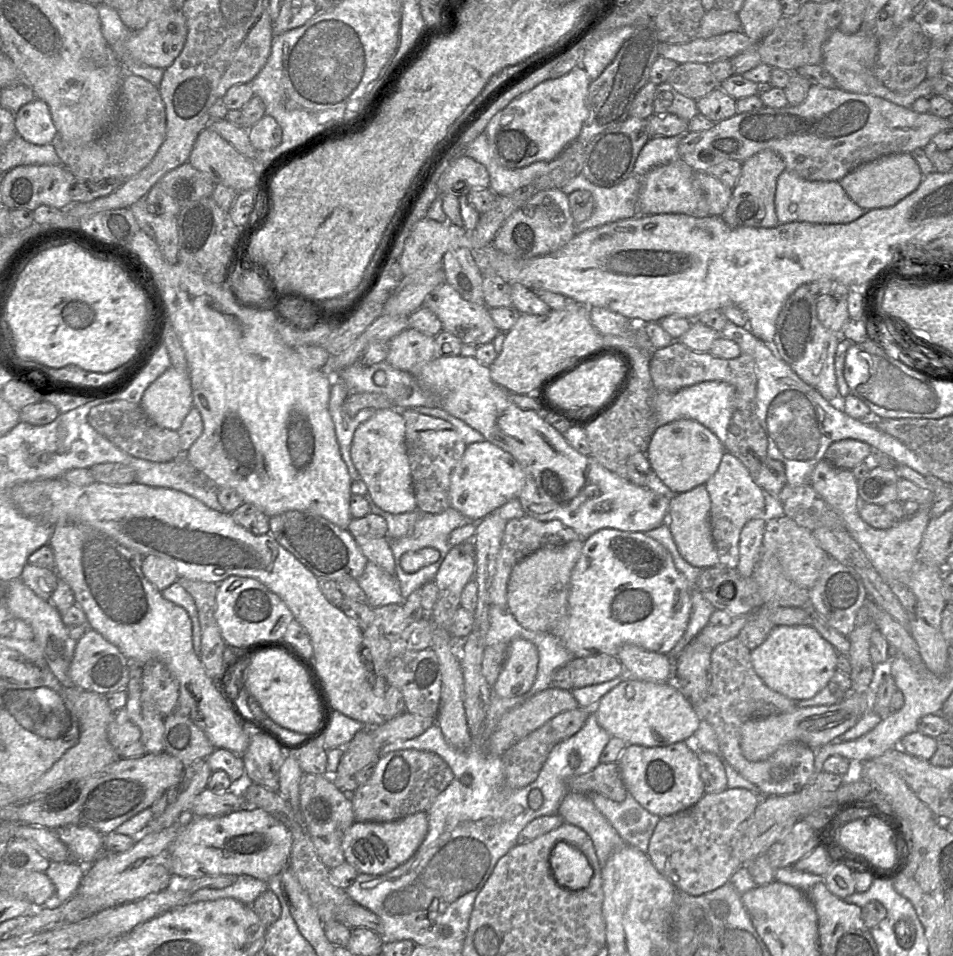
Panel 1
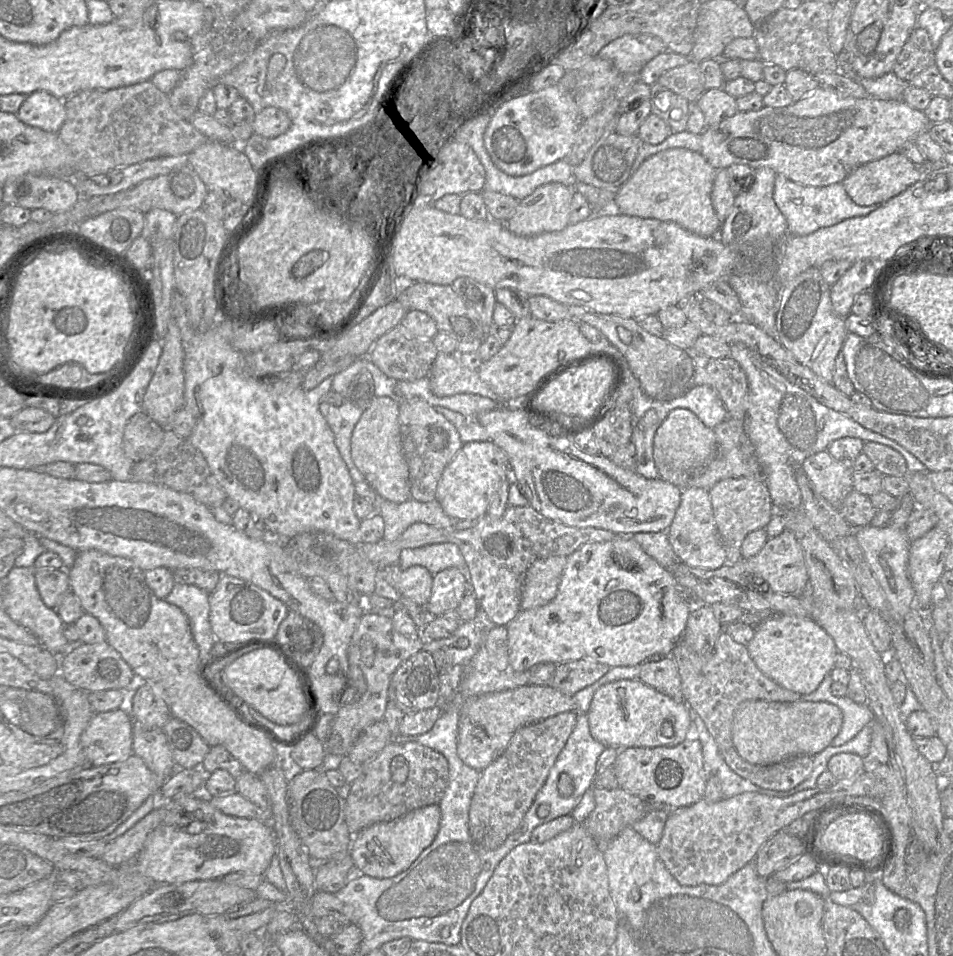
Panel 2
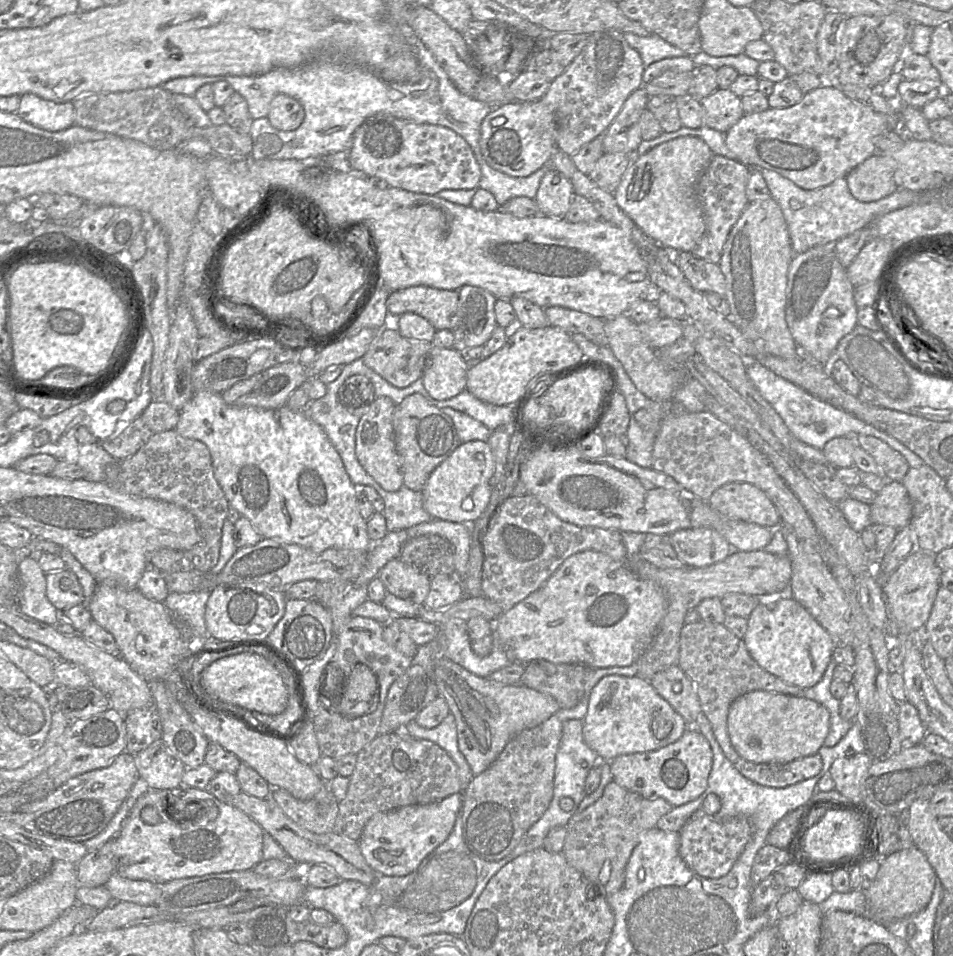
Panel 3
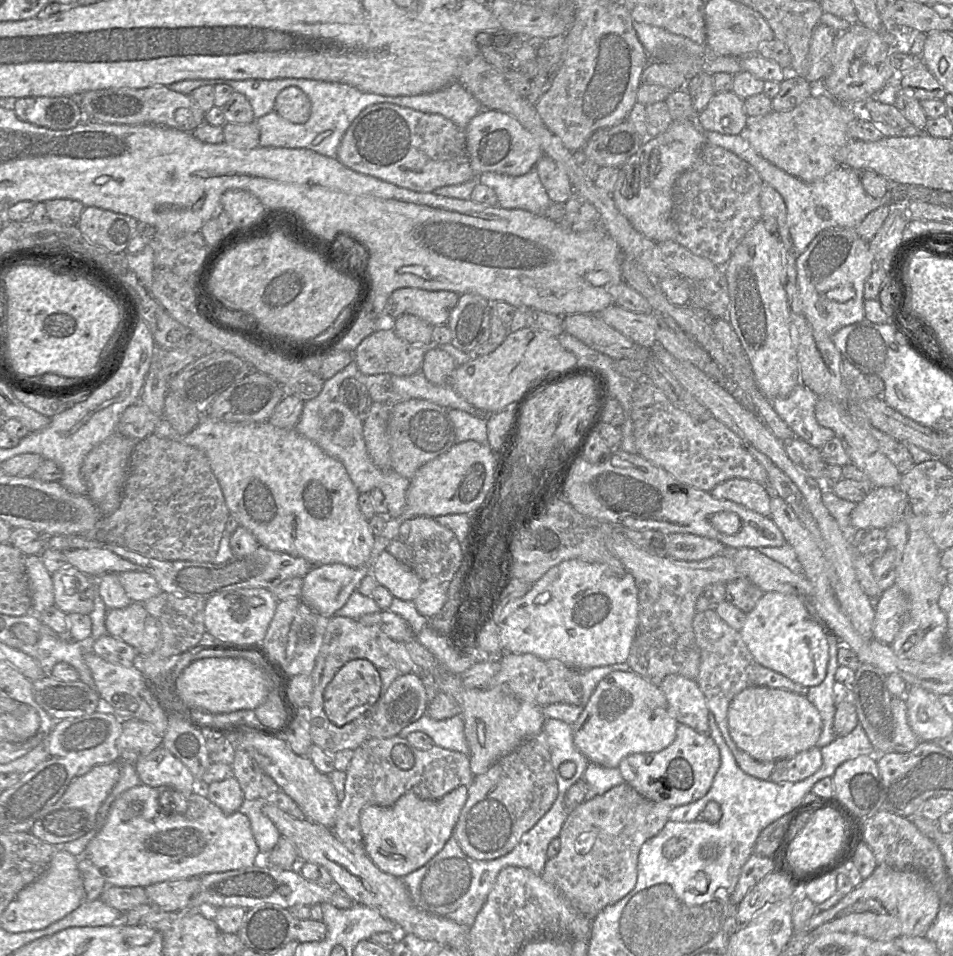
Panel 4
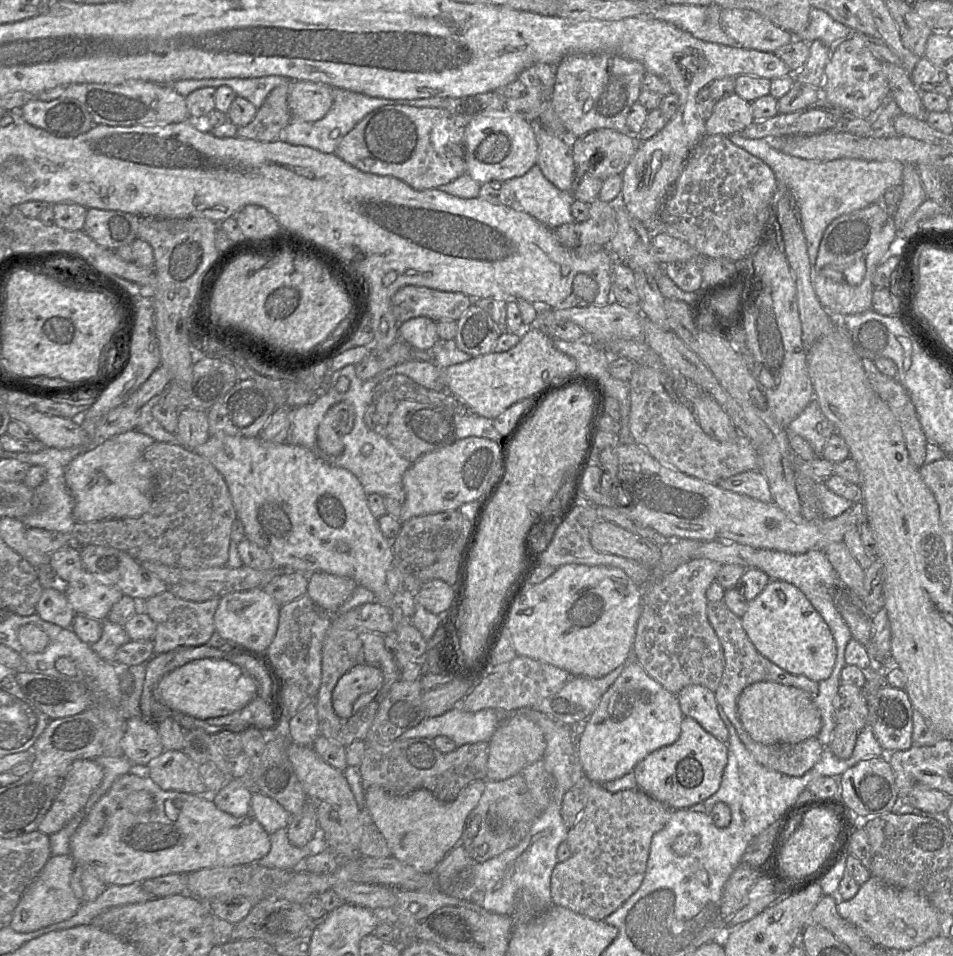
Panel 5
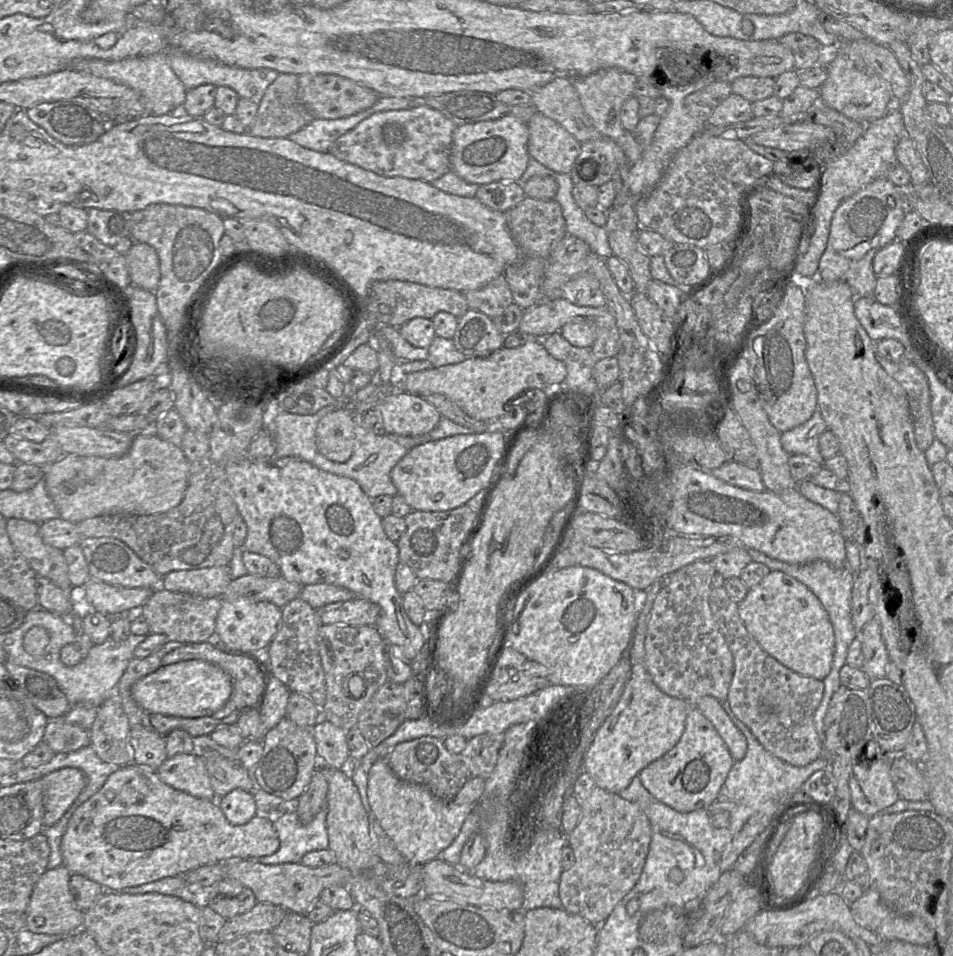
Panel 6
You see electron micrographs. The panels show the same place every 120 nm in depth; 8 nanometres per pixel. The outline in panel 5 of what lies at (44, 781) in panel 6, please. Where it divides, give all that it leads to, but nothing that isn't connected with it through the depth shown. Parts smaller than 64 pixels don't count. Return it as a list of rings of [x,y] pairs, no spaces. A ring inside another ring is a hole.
[[[95,760],[74,761],[37,831],[50,836],[64,828],[86,805],[90,795],[98,788],[103,777],[103,768]]]

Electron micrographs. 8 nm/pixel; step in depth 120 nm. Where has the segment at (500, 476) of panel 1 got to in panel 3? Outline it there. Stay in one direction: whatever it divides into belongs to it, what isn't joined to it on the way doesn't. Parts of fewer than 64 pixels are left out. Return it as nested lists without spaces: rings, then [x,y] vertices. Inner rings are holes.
[[[473,440],[461,443],[430,474],[424,489],[423,508],[433,519],[450,522],[474,522],[486,510],[491,493],[495,462],[487,442]]]

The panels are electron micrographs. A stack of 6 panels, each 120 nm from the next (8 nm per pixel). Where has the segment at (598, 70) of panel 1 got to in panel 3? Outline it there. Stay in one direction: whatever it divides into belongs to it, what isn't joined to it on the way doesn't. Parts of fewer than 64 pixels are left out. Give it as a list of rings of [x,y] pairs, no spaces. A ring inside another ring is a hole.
[[[623,33],[623,35],[627,43],[639,52],[645,68],[664,58],[687,55],[685,51],[670,44],[655,33],[650,33],[644,37],[633,33]]]

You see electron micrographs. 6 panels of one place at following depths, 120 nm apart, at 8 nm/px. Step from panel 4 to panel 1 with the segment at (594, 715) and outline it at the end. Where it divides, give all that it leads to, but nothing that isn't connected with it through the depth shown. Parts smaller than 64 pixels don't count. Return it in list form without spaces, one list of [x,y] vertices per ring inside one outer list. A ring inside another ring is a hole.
[[[638,679],[622,681],[599,700],[593,713],[599,726],[611,737],[620,738],[627,745],[646,747],[692,741],[701,721],[692,703],[673,681],[652,682]]]

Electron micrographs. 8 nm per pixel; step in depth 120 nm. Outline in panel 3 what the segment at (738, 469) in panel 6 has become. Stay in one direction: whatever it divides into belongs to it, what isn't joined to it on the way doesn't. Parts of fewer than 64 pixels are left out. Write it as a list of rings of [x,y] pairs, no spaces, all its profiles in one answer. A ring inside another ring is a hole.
[[[731,482],[716,489],[708,499],[718,513],[768,528],[780,526],[779,513],[767,494],[747,482]]]

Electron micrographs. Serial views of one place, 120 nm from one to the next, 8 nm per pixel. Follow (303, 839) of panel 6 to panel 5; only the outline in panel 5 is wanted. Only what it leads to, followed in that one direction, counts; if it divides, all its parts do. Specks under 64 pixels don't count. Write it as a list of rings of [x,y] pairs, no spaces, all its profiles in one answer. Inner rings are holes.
[[[281,828],[270,834],[270,842],[269,853],[256,862],[267,868],[299,869],[308,856],[322,850],[329,850],[320,828],[303,847],[293,846],[289,842],[286,828]]]

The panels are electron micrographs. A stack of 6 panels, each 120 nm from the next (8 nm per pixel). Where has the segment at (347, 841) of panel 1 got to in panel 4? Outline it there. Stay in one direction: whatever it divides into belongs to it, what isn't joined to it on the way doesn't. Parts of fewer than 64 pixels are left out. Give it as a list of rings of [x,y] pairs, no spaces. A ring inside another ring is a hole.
[[[460,786],[438,800],[422,799],[413,792],[406,792],[392,806],[365,807],[360,814],[360,827],[366,854],[381,871],[402,879],[444,847],[467,797],[467,786]]]

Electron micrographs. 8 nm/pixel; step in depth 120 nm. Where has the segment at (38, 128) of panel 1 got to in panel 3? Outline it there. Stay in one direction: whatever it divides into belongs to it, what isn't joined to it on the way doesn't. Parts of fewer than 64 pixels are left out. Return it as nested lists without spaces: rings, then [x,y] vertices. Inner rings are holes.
[[[35,94],[21,96],[17,114],[27,123],[50,132],[65,130],[75,123],[72,102],[56,103]]]

